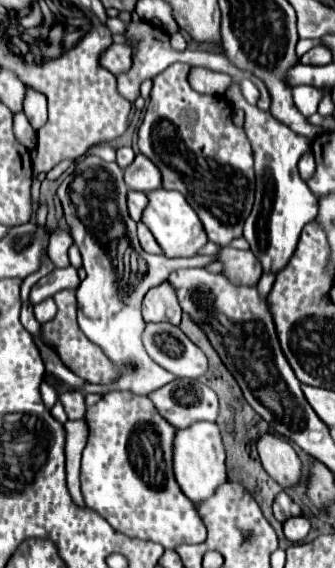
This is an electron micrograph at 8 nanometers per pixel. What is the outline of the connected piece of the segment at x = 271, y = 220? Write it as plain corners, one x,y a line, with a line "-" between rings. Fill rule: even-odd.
238,84
232,85
225,93
225,98
234,108
244,111
244,131
250,139
254,151
254,173
256,173
256,201
250,217
244,225
244,239
250,243
256,259
262,263
264,273
278,273
294,255
300,233
306,223
318,215
318,197
314,197
308,185
298,173
298,159
310,149
310,141
304,135
290,131
284,123
274,119
268,111
250,105
242,94

